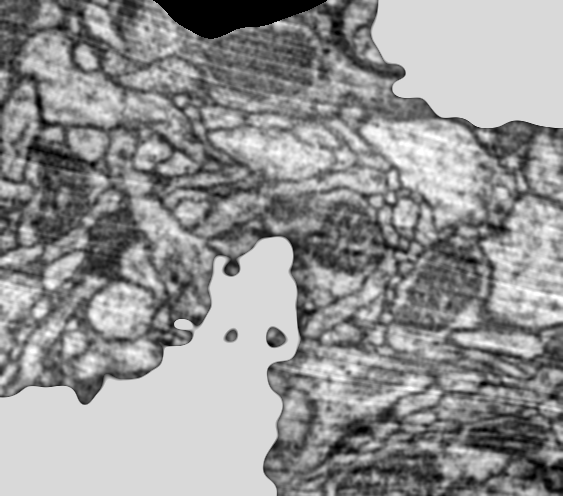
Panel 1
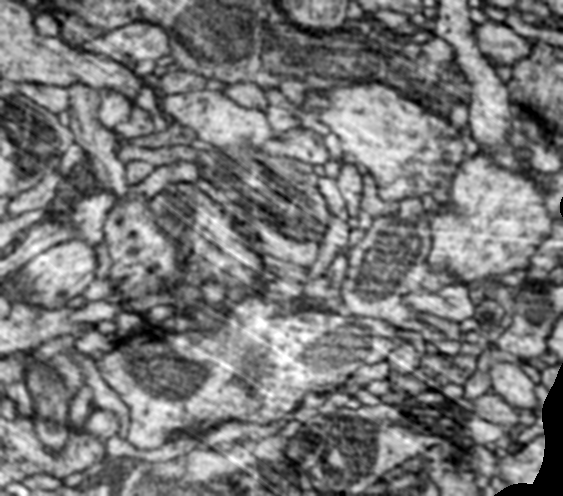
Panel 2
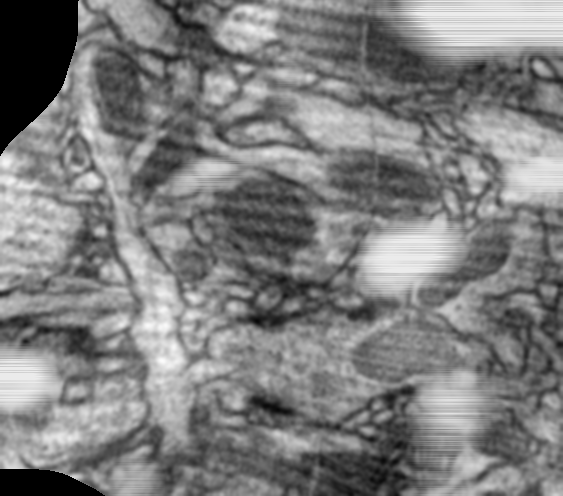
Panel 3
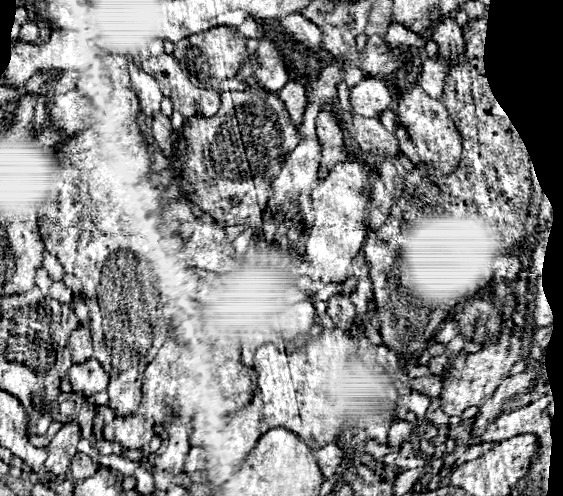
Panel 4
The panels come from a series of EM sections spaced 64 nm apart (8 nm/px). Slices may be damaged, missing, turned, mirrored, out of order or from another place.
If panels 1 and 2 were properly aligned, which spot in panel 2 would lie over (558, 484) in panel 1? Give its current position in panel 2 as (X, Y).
(487, 464)

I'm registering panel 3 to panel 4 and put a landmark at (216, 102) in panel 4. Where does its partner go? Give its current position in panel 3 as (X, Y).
(222, 241)

